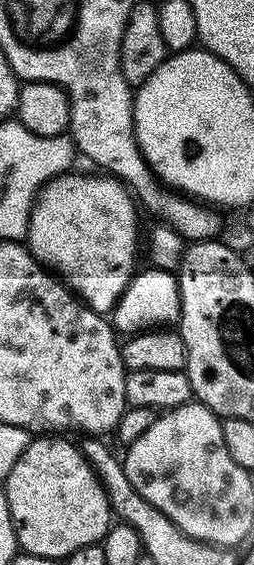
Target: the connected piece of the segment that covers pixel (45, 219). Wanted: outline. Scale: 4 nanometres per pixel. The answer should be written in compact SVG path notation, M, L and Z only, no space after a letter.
M69 171L42 185L30 213L30 228L24 241L30 254L57 274L89 309L106 315L113 310L114 304L118 302L136 272L134 256L138 253L139 210L131 190L118 178L97 176L89 177L86 173Z

